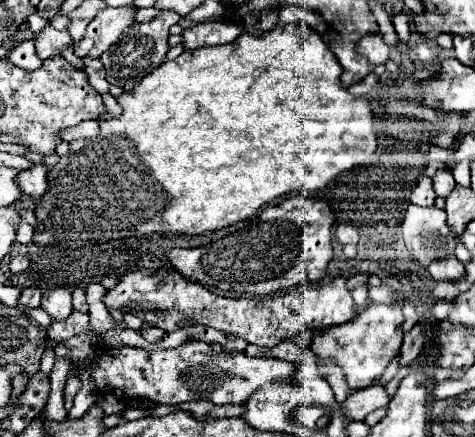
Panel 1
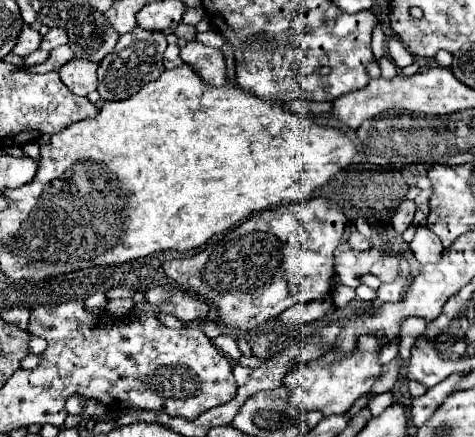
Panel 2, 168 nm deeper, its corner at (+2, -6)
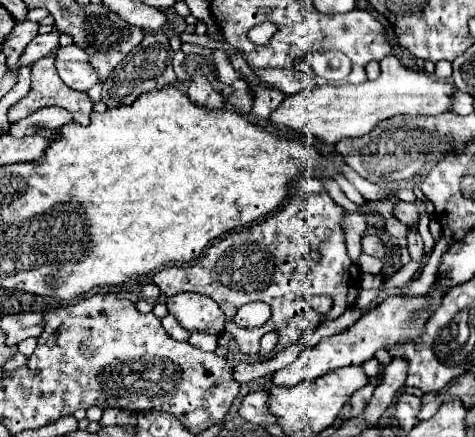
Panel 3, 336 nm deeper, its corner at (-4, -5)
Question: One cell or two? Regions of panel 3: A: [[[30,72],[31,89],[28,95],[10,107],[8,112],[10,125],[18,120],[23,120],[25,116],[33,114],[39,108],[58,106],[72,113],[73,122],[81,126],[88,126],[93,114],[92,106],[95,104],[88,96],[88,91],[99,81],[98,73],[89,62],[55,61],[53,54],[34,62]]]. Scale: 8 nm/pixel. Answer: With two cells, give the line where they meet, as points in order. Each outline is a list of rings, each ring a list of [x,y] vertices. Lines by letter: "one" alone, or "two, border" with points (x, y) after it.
A: two, border (55, 61), (54, 66), (59, 78), (70, 88), (87, 93)

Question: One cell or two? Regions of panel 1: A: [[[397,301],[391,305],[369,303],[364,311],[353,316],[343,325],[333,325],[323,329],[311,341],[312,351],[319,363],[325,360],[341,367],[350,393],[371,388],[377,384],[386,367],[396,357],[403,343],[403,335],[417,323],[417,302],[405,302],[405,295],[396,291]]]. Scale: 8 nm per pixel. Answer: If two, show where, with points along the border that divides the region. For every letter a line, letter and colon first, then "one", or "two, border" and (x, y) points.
A: two, border (405, 302), (401, 309), (401, 329), (404, 332)

